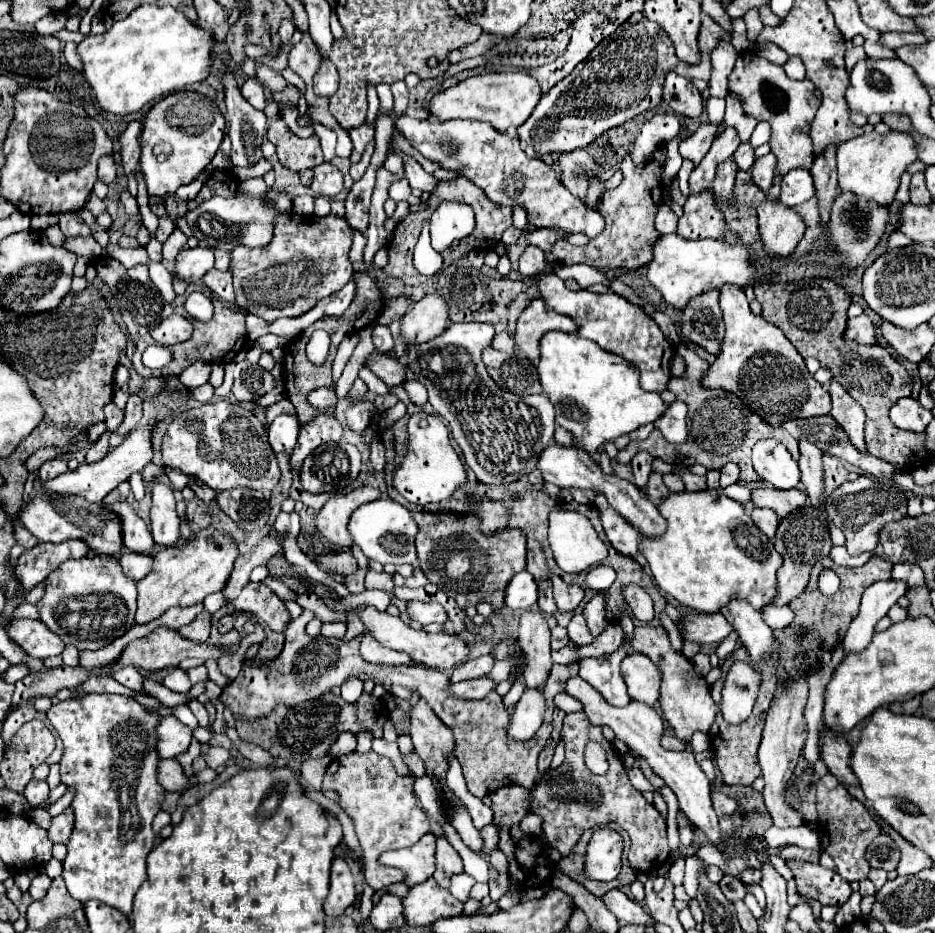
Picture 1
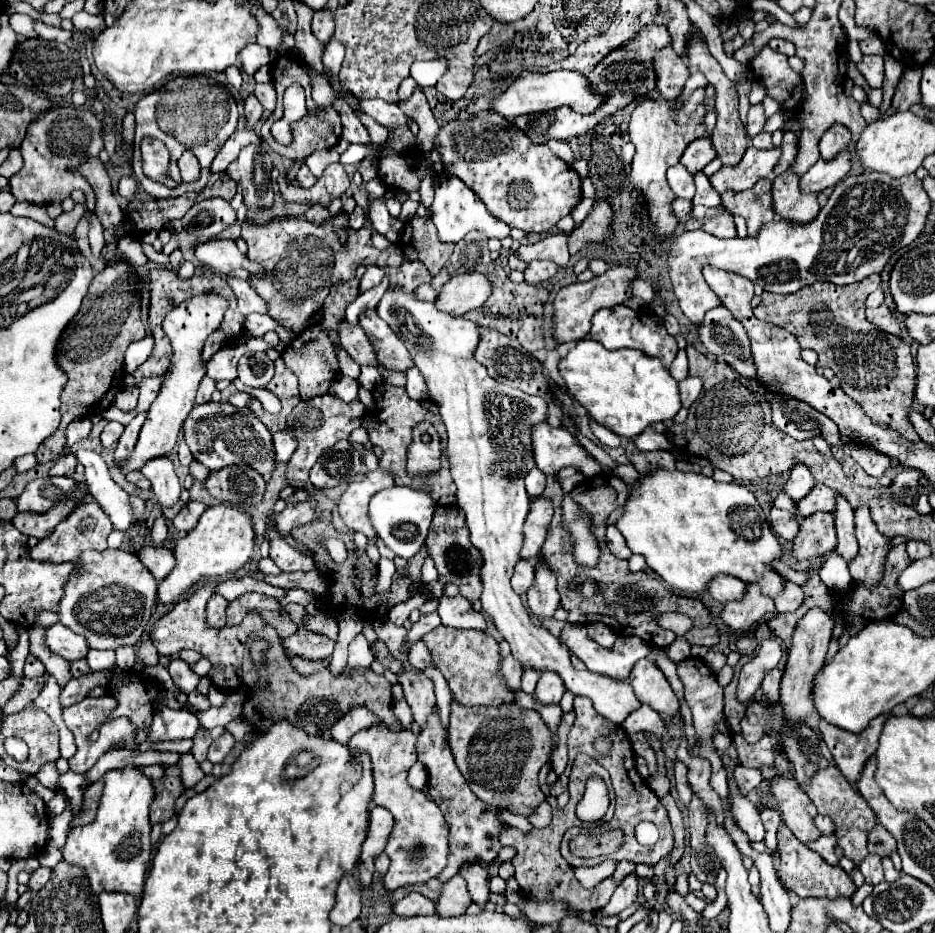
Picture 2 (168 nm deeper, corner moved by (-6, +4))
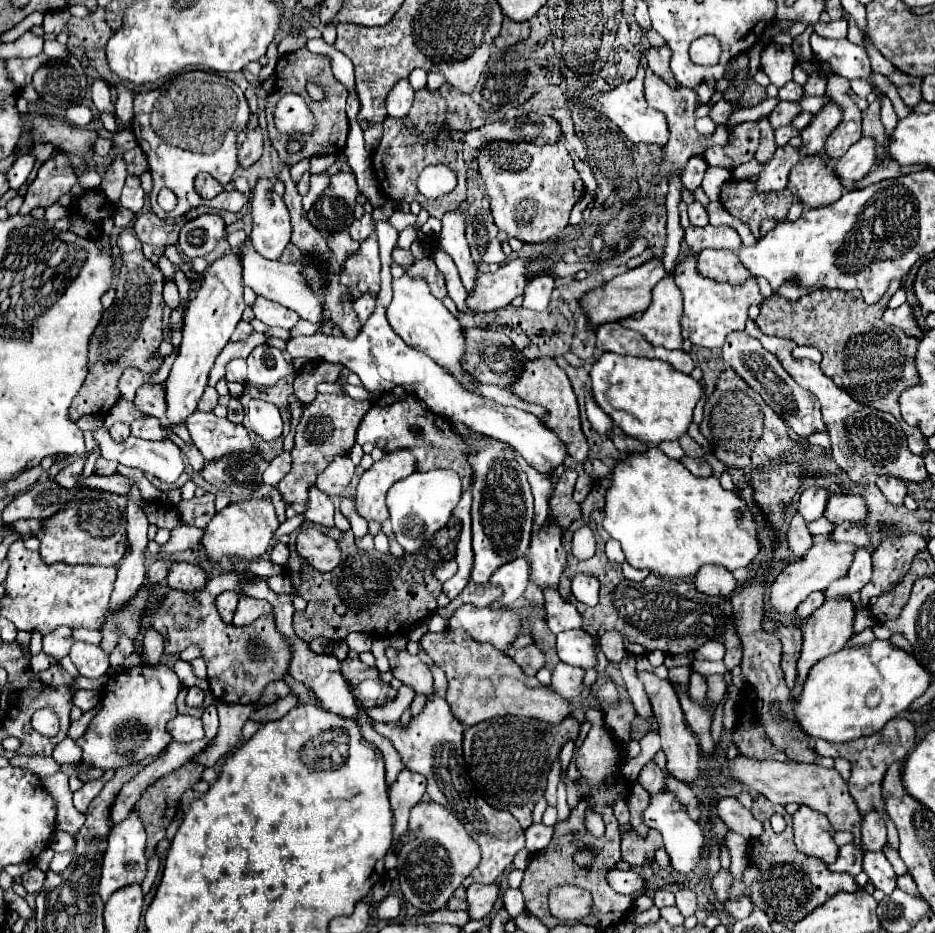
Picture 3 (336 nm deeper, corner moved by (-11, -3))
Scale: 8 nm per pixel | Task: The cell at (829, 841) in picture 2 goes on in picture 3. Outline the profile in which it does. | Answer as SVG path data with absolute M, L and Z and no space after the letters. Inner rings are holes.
M846 844L840 848L840 854L838 854L838 862L836 864L830 864L828 868L832 872L848 872L852 876L860 874L862 872L862 856L864 852L852 844Z

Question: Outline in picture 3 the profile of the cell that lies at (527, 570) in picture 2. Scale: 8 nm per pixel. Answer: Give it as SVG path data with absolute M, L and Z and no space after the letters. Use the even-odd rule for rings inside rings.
M516 558L512 562L506 562L504 566L500 566L492 576L490 576L490 584L492 586L500 586L504 590L502 600L492 603L492 608L512 607L516 604L526 588L528 582L528 572L530 566L526 562L526 558Z

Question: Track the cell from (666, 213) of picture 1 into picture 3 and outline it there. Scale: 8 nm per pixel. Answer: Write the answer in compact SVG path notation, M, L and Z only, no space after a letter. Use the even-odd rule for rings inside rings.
M696 200L688 206L688 216L690 216L692 226L706 226L708 224L708 212L706 212L706 208L700 202L696 202Z

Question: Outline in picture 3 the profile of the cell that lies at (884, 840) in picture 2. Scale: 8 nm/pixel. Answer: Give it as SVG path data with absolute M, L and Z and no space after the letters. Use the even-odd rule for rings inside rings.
M878 812L862 816L862 844L866 850L882 850L886 842L886 826Z

